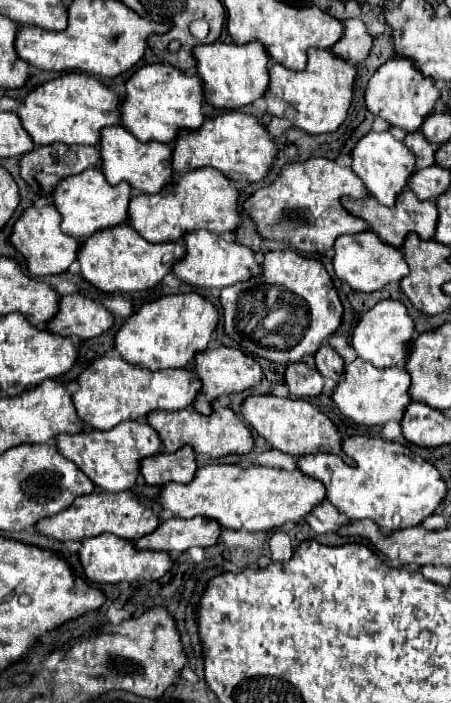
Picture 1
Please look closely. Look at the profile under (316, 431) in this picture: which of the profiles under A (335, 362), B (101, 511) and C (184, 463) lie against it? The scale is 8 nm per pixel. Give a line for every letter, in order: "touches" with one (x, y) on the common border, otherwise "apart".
A: apart
B: apart
C: apart

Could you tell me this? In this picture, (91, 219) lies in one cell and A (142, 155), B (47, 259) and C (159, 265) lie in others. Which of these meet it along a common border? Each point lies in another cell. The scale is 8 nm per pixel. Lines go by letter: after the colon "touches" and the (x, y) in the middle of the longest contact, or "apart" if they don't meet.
A: touches (115, 184)
B: touches (60, 221)
C: touches (103, 228)

